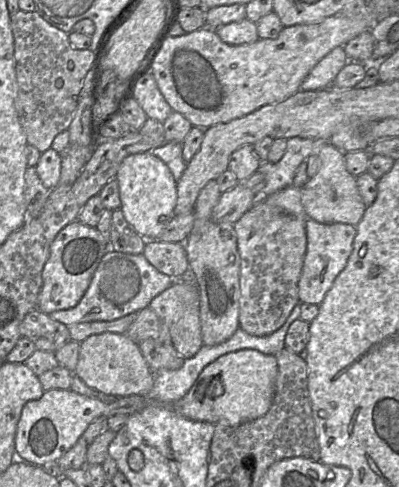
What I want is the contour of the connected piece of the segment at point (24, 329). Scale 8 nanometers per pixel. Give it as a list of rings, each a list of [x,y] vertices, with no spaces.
[[[38,309],[32,310],[23,318],[19,332],[21,337],[30,339],[36,350],[55,352],[71,341],[69,328],[55,321]]]

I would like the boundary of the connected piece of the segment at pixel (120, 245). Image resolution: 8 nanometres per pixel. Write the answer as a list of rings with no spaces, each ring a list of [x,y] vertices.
[[[121,209],[112,212],[109,246],[110,250],[142,254],[148,240],[139,235],[126,221]]]

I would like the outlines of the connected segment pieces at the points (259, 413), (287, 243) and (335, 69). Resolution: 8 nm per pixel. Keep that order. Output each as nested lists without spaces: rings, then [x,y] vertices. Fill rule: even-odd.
[[[244,349],[228,353],[207,365],[188,393],[172,403],[172,409],[183,417],[212,424],[238,426],[264,416],[270,409],[278,373],[274,355]]]
[[[258,197],[255,205],[234,223],[237,249],[241,259],[239,328],[246,333],[253,336],[267,336],[274,333],[283,326],[295,305],[300,303],[298,282],[307,249],[306,219],[288,214]]]
[[[335,47],[311,70],[302,82],[300,90],[312,91],[331,87],[334,79],[348,61],[344,47]]]

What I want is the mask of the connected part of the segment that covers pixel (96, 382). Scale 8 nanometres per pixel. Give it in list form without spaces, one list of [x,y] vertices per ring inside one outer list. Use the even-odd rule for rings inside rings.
[[[118,333],[94,334],[81,342],[78,363],[73,374],[103,397],[147,395],[154,384],[154,373],[148,367],[139,344],[126,334]]]

